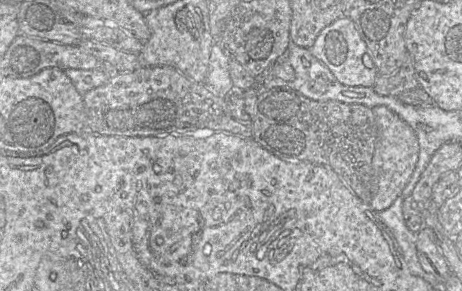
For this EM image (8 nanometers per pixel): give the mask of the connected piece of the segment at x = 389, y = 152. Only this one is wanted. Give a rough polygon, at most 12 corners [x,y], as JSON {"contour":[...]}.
{"contour":[[385,106],[372,108],[373,210],[389,208],[419,156],[413,129]]}

